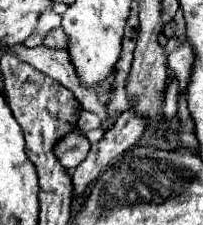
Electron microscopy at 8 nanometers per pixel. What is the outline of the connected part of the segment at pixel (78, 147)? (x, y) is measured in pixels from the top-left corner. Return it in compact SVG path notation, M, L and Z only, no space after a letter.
M69 132L55 148L55 156L61 160L61 164L69 170L77 168L89 154L91 142L83 132Z

